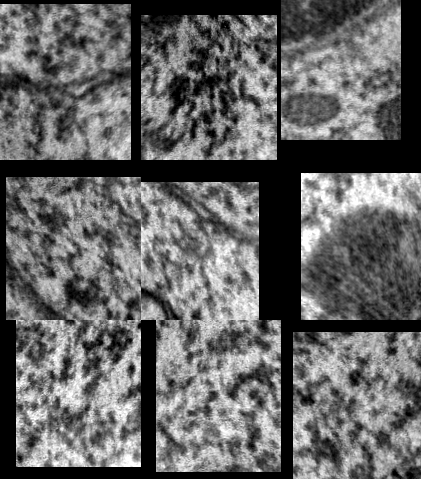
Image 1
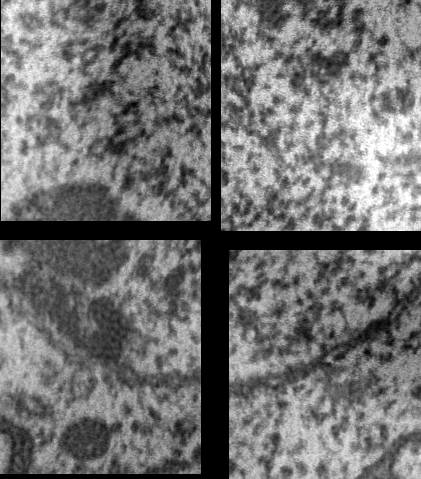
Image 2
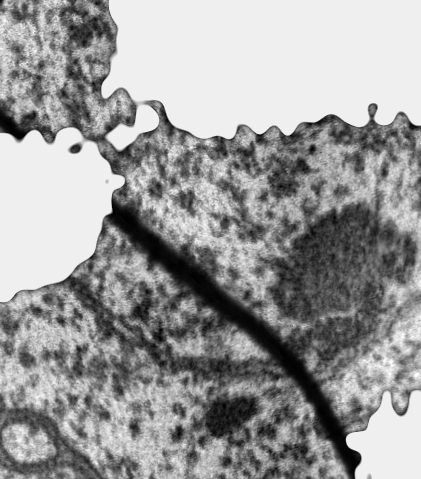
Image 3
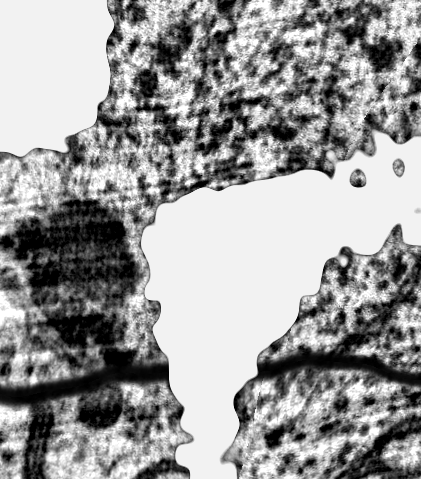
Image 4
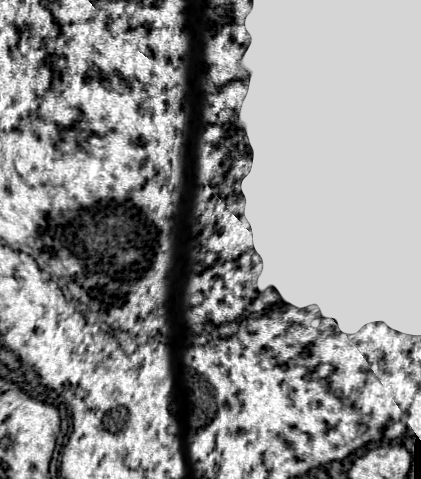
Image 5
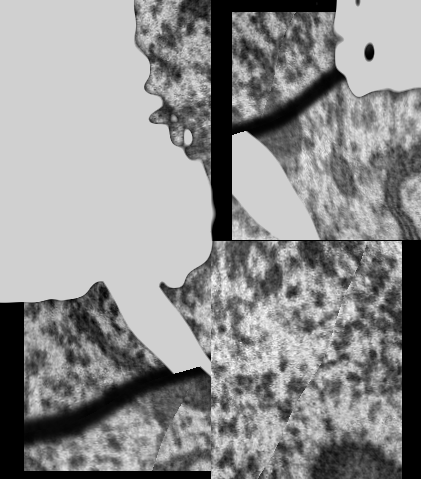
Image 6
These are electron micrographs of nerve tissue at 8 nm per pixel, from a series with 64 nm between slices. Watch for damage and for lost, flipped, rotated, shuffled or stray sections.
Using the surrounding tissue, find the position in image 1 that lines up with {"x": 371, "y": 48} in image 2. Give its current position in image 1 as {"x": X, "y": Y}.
{"x": 210, "y": 366}

